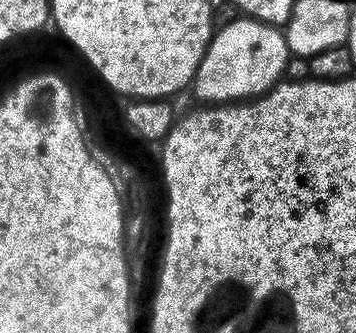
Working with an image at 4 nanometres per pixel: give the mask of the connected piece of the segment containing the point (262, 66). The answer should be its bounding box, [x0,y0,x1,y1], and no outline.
[191,18,290,106]

